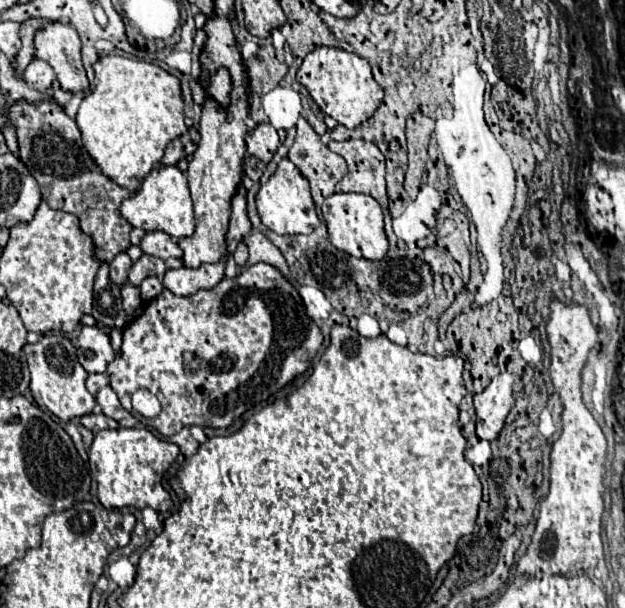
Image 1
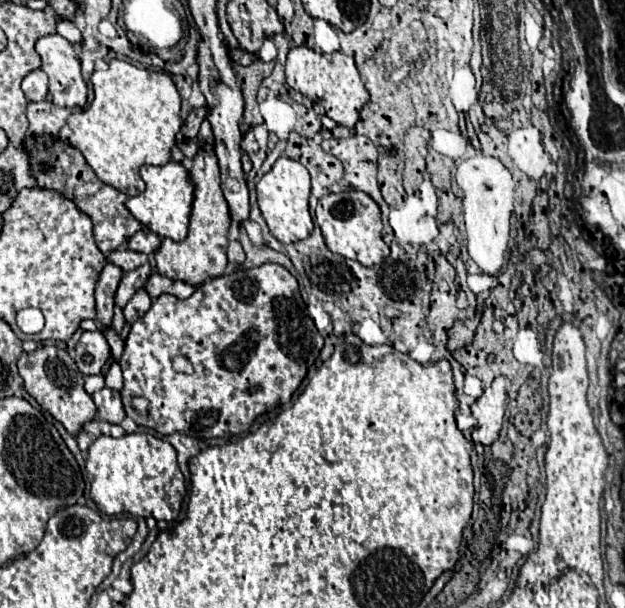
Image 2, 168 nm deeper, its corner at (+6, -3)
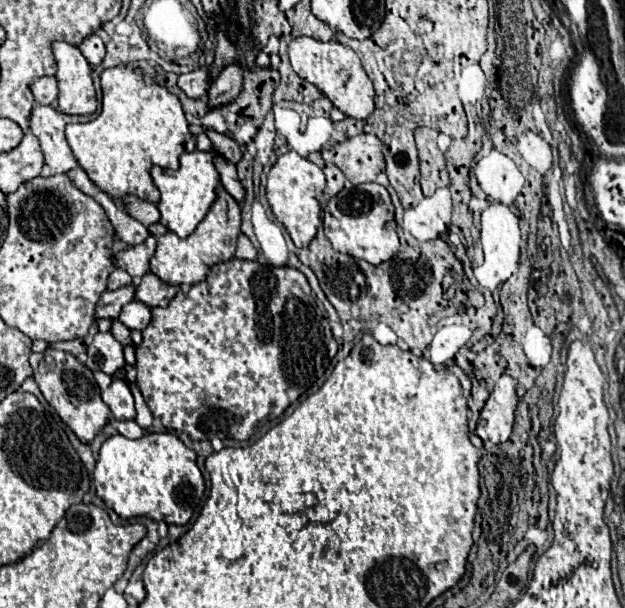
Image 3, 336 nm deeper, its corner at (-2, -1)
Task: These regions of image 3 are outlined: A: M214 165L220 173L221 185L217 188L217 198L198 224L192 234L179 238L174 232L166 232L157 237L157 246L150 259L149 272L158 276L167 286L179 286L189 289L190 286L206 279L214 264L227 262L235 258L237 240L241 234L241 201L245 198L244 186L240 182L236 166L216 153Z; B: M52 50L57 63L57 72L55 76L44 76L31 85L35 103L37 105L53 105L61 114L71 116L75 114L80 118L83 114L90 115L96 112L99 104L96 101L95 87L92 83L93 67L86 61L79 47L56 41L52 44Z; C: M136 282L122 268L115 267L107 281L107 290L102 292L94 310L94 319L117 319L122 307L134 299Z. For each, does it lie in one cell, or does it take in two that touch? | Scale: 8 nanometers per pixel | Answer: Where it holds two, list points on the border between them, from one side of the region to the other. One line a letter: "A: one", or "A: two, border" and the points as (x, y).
A: two, border (220, 185), (230, 194), (239, 203)
B: two, border (55, 76), (58, 89), (56, 105)
C: two, border (134, 282), (117, 289), (107, 290)

